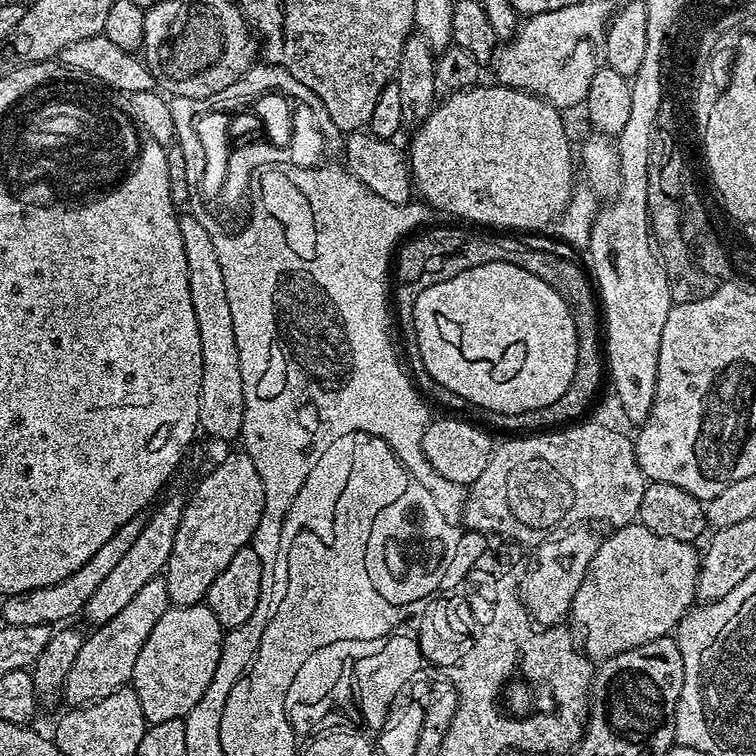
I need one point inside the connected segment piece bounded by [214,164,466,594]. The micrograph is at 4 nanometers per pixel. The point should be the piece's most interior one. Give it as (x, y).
(308, 291)

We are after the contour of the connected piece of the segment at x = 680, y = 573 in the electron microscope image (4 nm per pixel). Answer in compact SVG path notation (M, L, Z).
M639 522L625 524L623 528L617 528L609 531L609 533L608 537L605 535L603 539L601 539L598 550L594 554L594 558L588 567L586 578L582 578L582 586L578 586L578 594L574 594L572 611L570 613L570 621L572 620L572 622L570 622L571 627L578 633L578 640L582 645L583 651L588 654L591 659L598 662L603 662L610 657L625 653L626 650L634 650L634 646L642 646L654 638L662 638L663 636L669 635L669 633L675 629L676 625L679 624L680 619L688 615L690 609L697 603L696 587L698 586L698 578L700 577L701 553L698 551L695 543L688 543L675 538L662 537L659 534L654 534L652 530L647 529L644 524Z

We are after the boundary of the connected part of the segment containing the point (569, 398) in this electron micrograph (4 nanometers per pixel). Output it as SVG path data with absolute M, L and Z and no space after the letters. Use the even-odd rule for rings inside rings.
M593 292L588 296L588 308L584 312L572 312L574 330L576 331L576 352L584 352L584 364L580 364L580 376L574 376L566 394L558 398L558 402L550 402L550 406L530 410L522 414L508 414L508 434L536 434L541 430L556 430L561 426L571 425L579 421L580 416L592 404L600 383L606 380L606 356L602 351L602 320L598 316L592 320L592 308L598 304L598 296Z

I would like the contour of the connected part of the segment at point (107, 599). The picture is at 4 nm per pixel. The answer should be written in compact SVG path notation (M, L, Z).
M176 492L173 496L167 496L159 501L160 509L152 517L149 515L145 519L142 534L138 534L138 542L130 546L129 552L114 565L114 570L110 570L109 576L98 585L98 590L90 594L90 602L86 602L82 616L83 619L88 619L92 626L110 622L110 618L120 613L134 599L134 594L138 594L138 590L142 590L142 586L150 582L150 578L161 575L167 569L170 550L174 550L174 534L180 525L186 503L185 493Z

